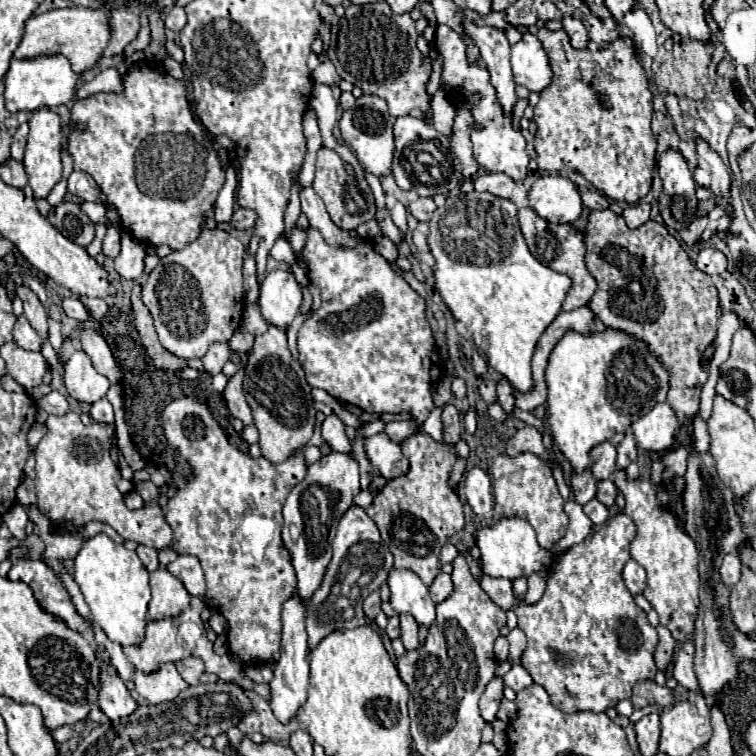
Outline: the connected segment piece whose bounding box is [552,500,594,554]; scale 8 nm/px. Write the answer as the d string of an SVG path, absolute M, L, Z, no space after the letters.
M568 500L566 504L564 504L564 512L568 514L568 532L552 546L552 552L554 554L562 554L562 552L566 552L570 546L574 546L574 544L578 544L578 542L582 542L590 532L592 532L592 520L584 514L584 510L582 510L582 506L580 504L576 504L574 500Z

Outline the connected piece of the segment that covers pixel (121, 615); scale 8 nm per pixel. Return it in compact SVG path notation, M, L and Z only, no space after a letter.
M98 534L94 538L88 538L74 558L72 576L78 582L86 604L90 606L94 622L112 642L118 642L122 646L136 646L140 640L144 640L150 584L148 570L136 552L112 542L106 534Z

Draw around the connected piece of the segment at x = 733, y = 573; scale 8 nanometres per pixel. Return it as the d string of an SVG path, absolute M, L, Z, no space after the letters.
M726 554L724 556L724 562L722 562L722 568L720 568L720 576L724 580L726 586L732 586L740 580L740 574L742 574L742 562L740 562L740 556L738 554Z

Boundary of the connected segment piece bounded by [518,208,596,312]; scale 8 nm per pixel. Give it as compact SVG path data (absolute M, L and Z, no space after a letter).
M520 208L518 210L518 222L520 222L520 228L522 228L522 234L524 234L524 240L528 244L528 250L532 252L532 256L542 262L544 266L560 272L560 274L566 274L572 278L572 288L564 300L564 306L562 310L576 310L580 306L586 306L596 290L596 280L594 276L586 270L586 262L584 262L584 256L586 256L586 244L584 244L584 234L578 232L572 224L548 224L544 218L536 216L532 208Z

